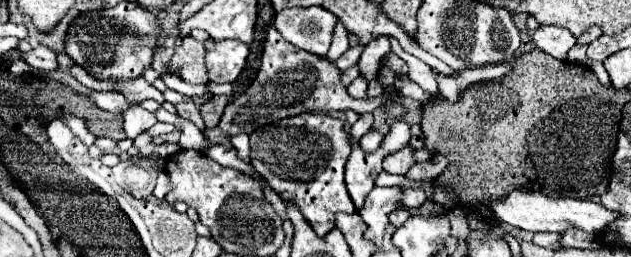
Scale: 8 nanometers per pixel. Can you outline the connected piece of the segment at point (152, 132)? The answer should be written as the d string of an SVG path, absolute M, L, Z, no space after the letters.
M157 122L155 125L153 125L153 127L148 129L144 133L152 137L157 137L157 136L161 136L167 133L173 132L174 130L181 131L179 127L175 127L172 124Z

